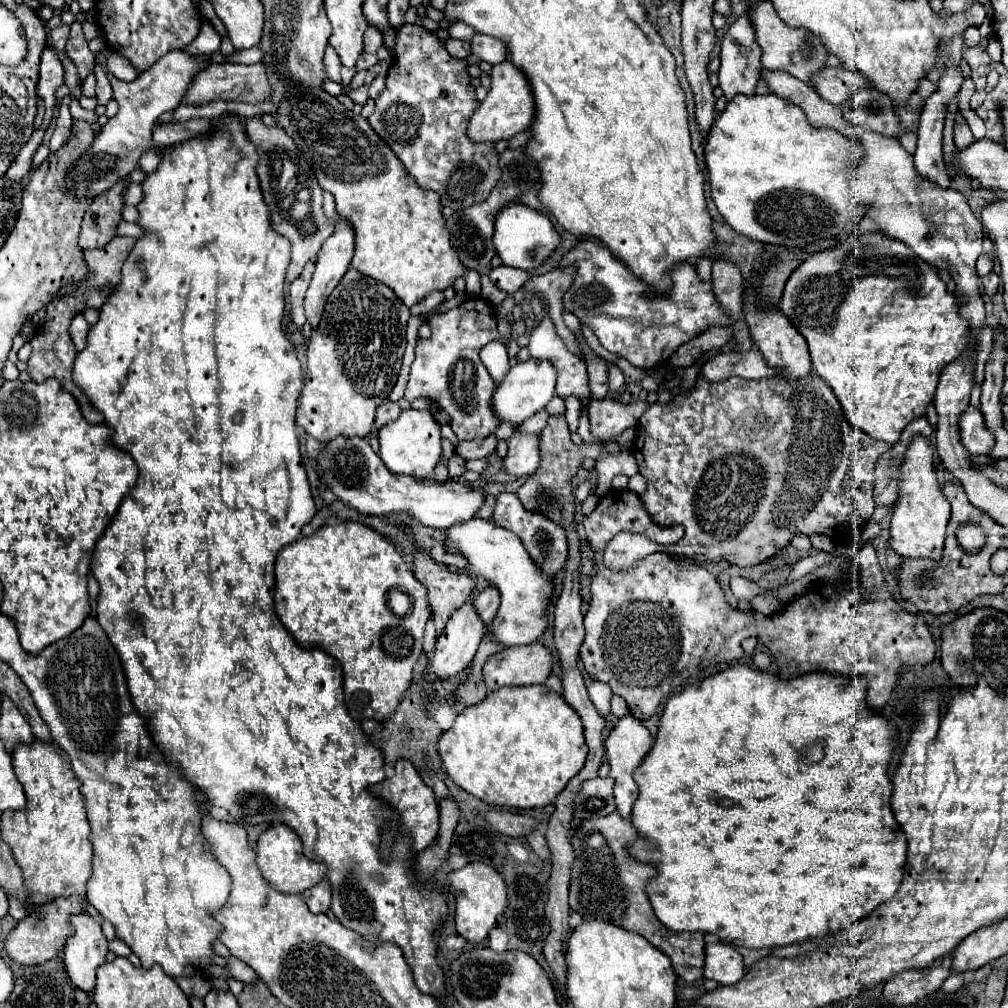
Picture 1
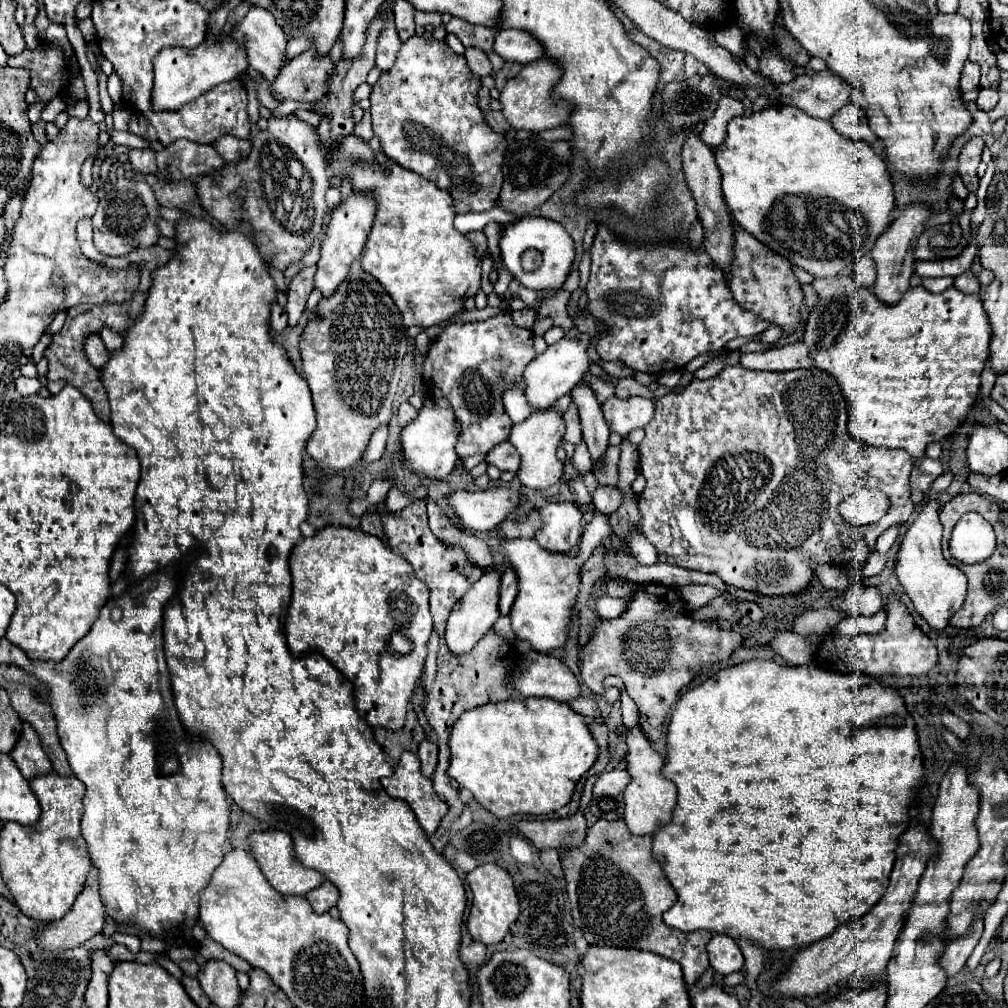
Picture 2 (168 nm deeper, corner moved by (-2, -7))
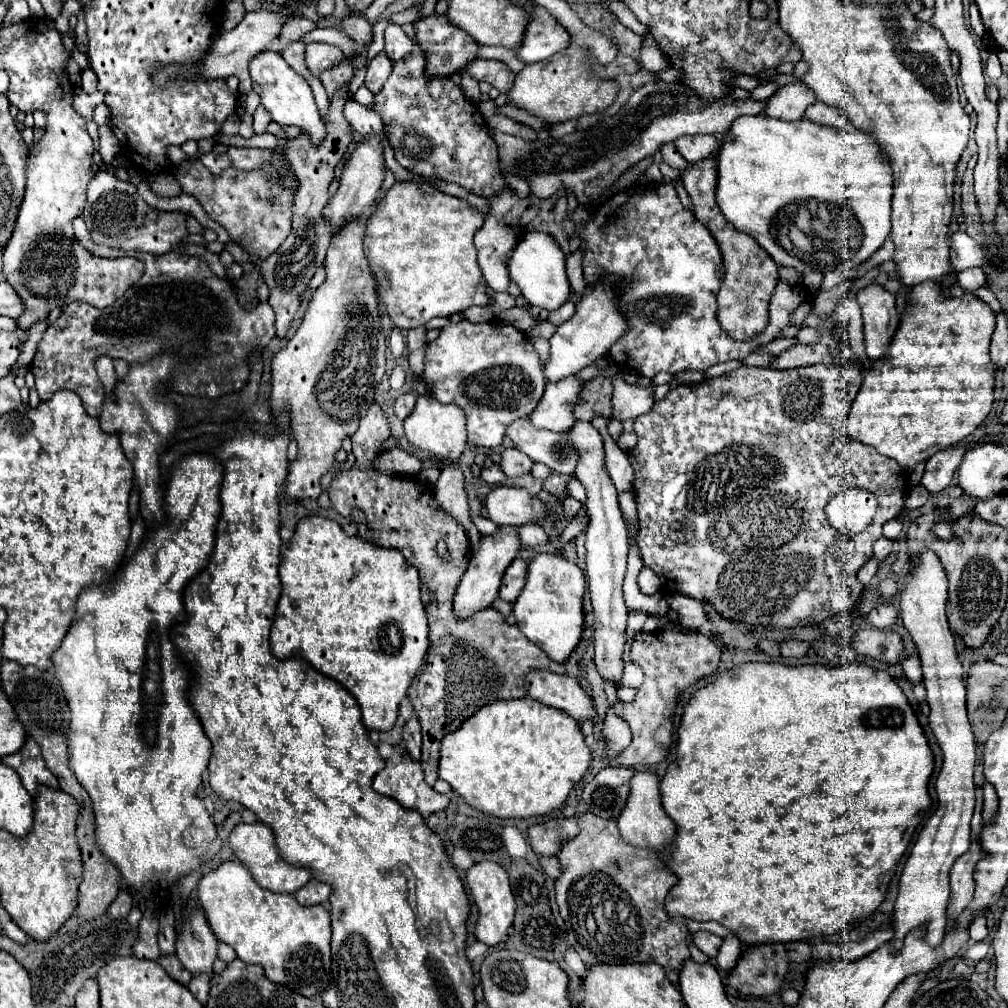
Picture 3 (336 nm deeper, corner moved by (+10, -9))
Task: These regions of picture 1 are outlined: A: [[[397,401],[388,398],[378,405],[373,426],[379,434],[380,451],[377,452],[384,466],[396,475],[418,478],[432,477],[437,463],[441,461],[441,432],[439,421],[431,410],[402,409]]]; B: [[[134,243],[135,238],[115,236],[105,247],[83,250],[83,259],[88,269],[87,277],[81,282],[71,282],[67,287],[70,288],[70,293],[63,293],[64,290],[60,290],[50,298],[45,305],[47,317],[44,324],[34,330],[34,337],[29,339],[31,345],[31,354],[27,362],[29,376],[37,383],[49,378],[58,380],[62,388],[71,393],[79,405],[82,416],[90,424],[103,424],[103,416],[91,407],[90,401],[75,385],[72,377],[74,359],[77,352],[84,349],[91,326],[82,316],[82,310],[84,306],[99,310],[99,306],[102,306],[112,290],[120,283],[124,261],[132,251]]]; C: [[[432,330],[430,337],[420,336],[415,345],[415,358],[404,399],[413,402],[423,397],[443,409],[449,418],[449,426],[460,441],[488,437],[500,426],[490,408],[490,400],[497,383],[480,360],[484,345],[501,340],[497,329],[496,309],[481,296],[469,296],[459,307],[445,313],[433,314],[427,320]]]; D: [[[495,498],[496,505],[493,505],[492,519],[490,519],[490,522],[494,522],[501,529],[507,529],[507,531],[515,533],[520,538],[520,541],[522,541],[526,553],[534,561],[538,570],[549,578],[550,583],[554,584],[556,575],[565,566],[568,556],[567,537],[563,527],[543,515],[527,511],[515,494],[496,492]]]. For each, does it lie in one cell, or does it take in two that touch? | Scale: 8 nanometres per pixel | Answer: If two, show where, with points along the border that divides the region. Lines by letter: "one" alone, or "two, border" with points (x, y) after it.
A: two, border (403, 410), (394, 420), (387, 422), (379, 430)
B: two, border (81, 312), (78, 311), (71, 318), (68, 325), (69, 336), (77, 351)
C: one
D: one

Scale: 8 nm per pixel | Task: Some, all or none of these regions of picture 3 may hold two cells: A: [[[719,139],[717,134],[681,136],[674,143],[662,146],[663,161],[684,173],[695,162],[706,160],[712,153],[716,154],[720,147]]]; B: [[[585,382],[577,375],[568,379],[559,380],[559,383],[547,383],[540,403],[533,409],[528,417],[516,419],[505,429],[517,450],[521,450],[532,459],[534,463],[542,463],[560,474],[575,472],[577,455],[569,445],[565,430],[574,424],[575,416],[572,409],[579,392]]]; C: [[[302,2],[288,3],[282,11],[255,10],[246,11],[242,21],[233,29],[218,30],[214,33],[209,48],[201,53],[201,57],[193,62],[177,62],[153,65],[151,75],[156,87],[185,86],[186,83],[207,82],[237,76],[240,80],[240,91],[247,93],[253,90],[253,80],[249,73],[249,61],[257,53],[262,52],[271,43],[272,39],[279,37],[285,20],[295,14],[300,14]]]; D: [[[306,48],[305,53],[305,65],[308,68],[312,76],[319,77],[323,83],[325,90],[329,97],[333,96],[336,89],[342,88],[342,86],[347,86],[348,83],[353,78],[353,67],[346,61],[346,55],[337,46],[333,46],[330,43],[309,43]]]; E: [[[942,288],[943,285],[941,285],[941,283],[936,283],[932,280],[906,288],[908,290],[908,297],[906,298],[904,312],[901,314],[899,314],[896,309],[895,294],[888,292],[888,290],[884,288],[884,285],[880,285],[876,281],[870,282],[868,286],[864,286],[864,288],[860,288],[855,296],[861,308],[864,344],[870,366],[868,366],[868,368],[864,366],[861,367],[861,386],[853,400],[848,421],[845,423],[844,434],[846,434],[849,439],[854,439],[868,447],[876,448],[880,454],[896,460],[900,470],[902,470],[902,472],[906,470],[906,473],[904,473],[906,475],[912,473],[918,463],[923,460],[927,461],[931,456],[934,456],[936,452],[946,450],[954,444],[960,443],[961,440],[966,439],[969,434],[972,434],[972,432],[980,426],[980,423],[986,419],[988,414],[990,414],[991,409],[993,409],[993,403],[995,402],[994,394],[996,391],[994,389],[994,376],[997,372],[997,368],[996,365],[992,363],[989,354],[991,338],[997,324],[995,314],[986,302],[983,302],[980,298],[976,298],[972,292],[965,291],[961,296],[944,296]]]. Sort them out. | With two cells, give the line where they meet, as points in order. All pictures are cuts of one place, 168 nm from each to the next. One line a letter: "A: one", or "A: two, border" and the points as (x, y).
A: two, border (674, 143), (673, 145), (676, 150), (691, 164)
B: two, border (527, 417), (529, 422), (540, 430), (564, 432)
C: one
D: two, border (345, 60), (327, 69), (320, 77)
E: two, border (899, 314), (895, 330), (887, 343), (886, 352), (882, 357), (870, 361)

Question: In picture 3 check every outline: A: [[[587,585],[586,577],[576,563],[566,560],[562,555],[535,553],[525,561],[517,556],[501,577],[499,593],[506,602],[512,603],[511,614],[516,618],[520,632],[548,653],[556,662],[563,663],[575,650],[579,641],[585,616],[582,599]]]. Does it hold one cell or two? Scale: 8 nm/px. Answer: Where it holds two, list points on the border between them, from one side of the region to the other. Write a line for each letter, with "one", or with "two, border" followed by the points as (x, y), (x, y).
A: two, border (526, 561), (523, 587), (512, 603)

